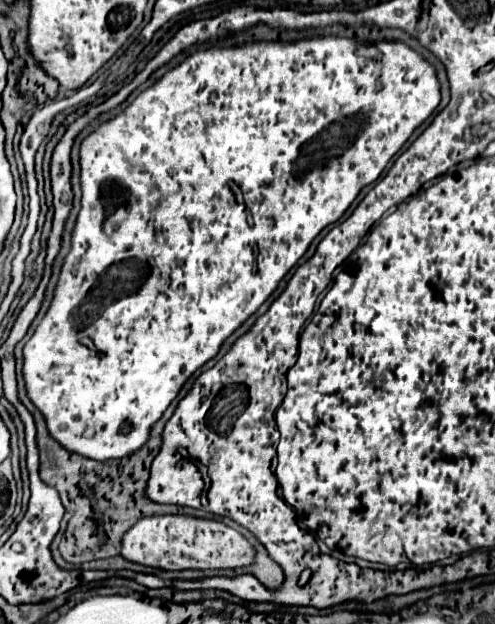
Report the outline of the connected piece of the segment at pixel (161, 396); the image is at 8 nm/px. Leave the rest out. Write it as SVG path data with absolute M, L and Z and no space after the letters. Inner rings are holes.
M317 36L297 42L245 42L239 46L207 48L187 56L179 66L141 92L123 112L85 136L79 146L83 196L77 224L71 232L71 250L63 260L51 306L23 348L23 378L27 396L43 414L51 438L57 440L67 452L97 462L135 454L147 442L153 424L165 414L193 372L217 356L221 344L273 294L283 276L307 252L315 236L343 216L359 190L381 176L389 160L401 150L415 128L419 128L433 114L441 102L439 88L433 64L403 42L381 40L377 46L373 44L367 48L361 48L351 38L339 36ZM229 182L237 182L244 204L235 202ZM245 210L249 210L251 215L245 214ZM247 220L250 225L255 220L255 232ZM255 242L259 244L257 272L253 270L255 256L251 248Z

